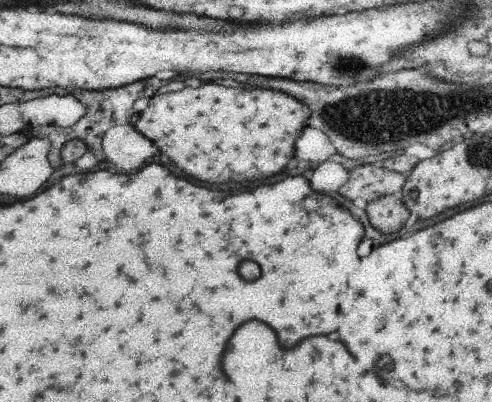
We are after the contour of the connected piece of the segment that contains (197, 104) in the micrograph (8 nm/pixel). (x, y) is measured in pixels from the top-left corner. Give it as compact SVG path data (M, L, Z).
M201 84L197 88L181 88L177 92L163 92L151 96L147 108L131 120L131 128L143 134L161 154L165 154L183 174L205 184L249 182L263 176L277 174L295 150L295 136L299 136L307 120L307 108L291 96L253 88L223 88L217 84Z

